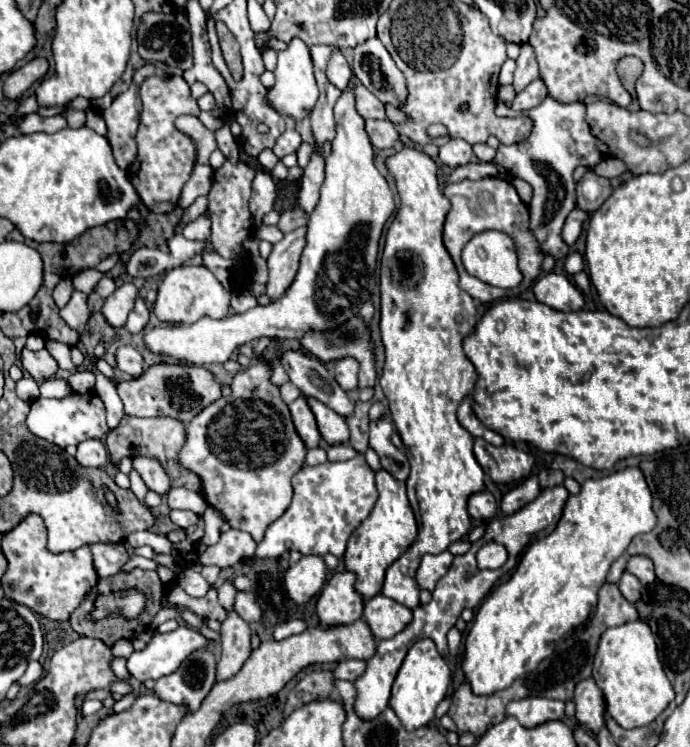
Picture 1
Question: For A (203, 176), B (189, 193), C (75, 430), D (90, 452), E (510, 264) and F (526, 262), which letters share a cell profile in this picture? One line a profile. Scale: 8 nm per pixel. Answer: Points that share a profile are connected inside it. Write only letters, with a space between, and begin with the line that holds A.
A B
C
D
E
F

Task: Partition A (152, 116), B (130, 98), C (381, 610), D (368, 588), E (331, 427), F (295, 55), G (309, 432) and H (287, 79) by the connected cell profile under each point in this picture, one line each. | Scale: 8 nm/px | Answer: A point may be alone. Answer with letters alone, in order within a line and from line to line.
A
B
C
D
E
F H
G

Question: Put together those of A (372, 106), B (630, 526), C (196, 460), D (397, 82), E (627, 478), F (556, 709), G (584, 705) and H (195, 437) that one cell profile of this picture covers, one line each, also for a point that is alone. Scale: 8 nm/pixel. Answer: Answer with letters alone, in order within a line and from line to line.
A
B E
C H
D
F
G

